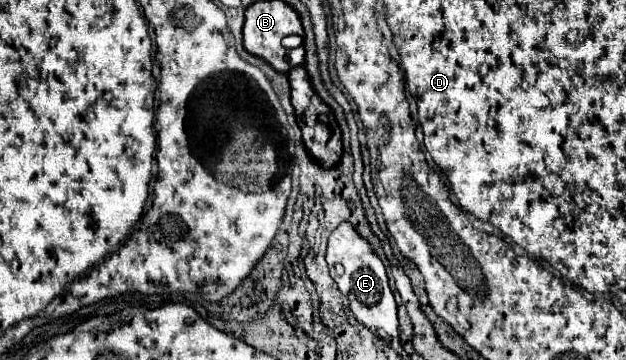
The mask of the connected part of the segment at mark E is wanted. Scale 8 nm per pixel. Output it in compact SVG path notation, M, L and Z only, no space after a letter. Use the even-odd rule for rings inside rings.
M341 223L327 241L327 265L329 265L329 273L333 277L333 281L337 283L339 291L349 299L349 309L355 315L355 319L365 325L371 333L375 333L377 337L385 339L387 343L397 341L397 305L395 305L395 297L389 289L389 281L387 281L387 273L385 267L381 263L381 259L377 255L373 255L369 243L365 239L359 237L359 233L355 231L355 227L351 223ZM335 265L343 265L343 273L337 275Z

